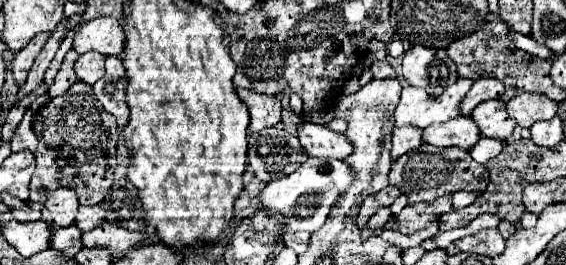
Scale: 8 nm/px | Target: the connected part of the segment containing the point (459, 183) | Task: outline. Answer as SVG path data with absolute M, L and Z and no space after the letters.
M420 145L414 151L398 157L390 169L390 185L398 187L402 195L408 197L410 203L418 201L434 201L442 195L452 195L456 191L472 191L480 193L486 191L488 185L488 171L480 163L476 163L468 151L456 147L434 147L434 145Z

